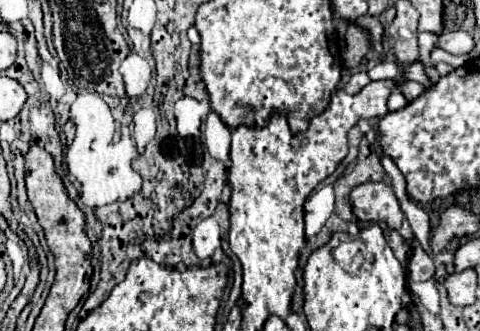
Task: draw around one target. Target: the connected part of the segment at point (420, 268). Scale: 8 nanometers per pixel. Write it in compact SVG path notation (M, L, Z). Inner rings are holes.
M415 247L413 257L411 257L411 263L409 263L409 277L413 281L427 281L433 275L435 275L433 259L421 247Z

